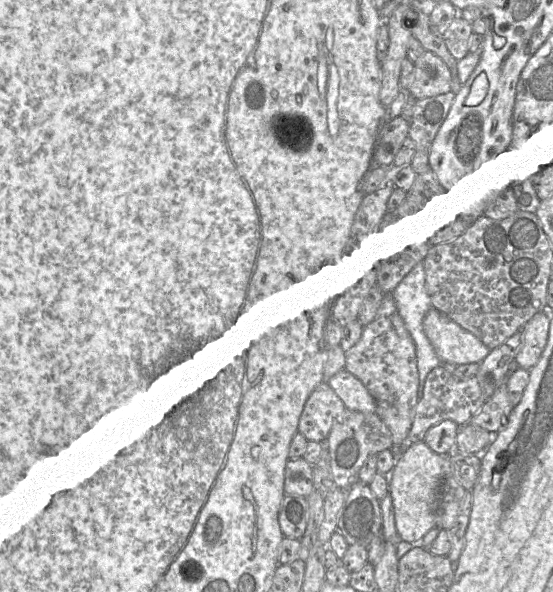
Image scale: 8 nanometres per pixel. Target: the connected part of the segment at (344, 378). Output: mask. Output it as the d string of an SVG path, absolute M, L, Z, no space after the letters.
M342 369L326 380L341 399L346 409L375 413L376 403L363 383L347 369Z

